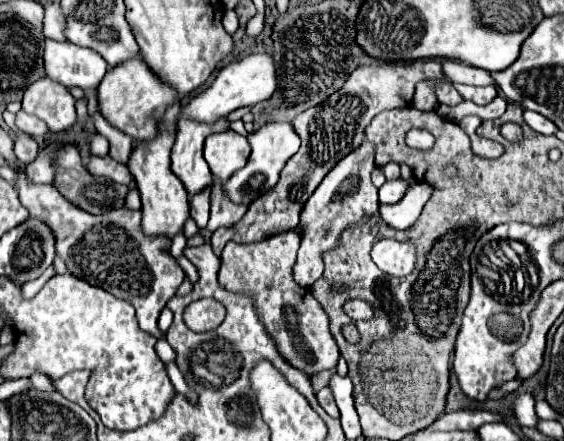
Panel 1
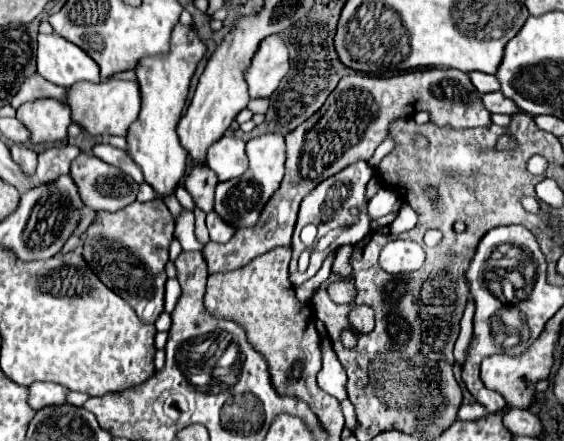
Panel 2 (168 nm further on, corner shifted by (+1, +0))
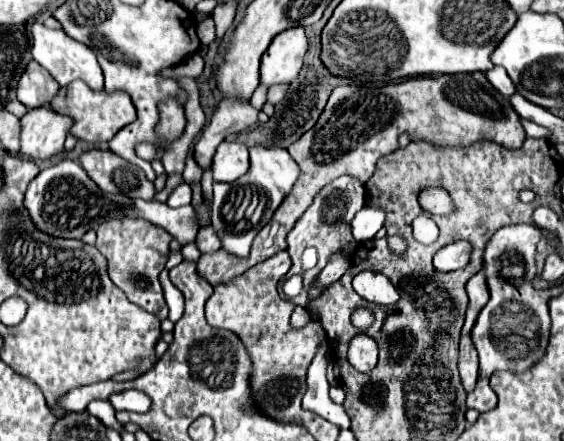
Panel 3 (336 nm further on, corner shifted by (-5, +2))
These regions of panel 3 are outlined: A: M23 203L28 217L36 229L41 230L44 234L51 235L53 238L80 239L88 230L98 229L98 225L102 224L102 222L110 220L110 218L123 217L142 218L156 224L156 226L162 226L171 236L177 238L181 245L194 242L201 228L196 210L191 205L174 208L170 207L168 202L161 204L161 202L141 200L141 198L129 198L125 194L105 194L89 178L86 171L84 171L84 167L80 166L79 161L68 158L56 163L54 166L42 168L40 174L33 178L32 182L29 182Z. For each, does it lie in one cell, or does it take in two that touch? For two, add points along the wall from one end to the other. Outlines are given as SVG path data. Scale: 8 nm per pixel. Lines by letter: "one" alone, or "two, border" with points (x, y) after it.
A: one

